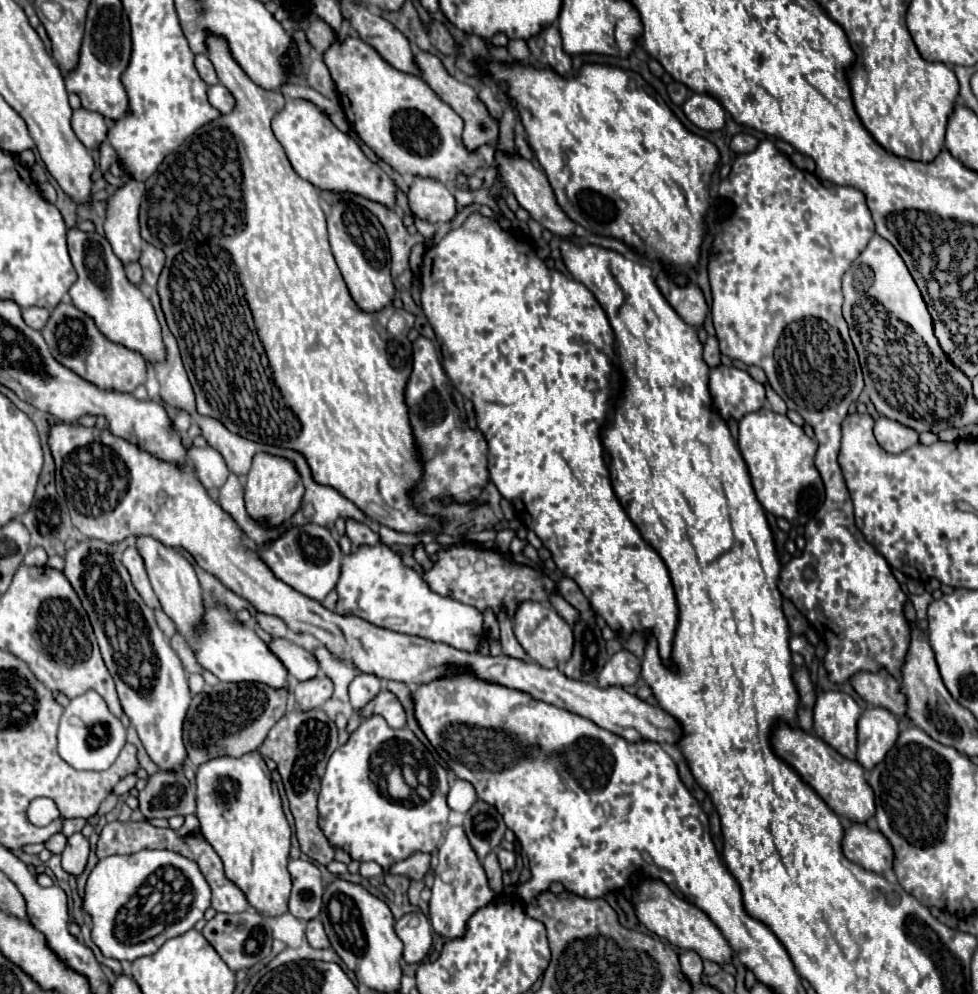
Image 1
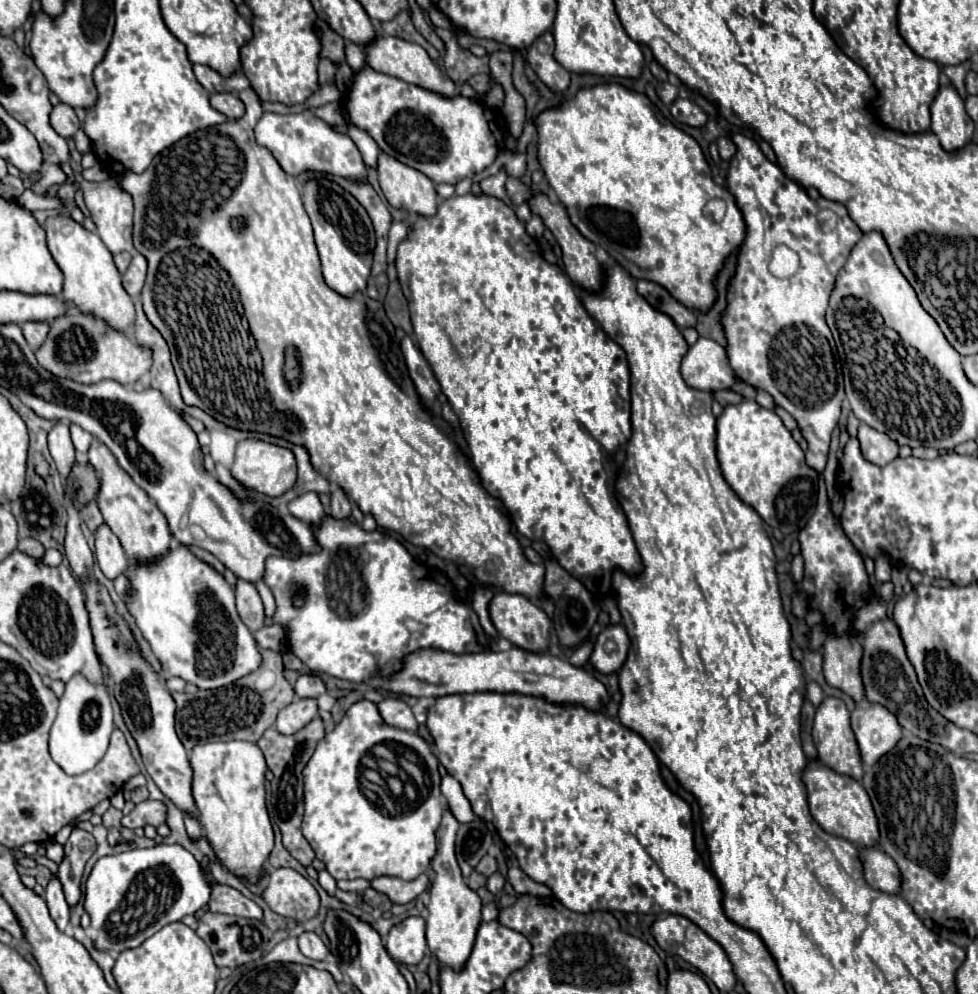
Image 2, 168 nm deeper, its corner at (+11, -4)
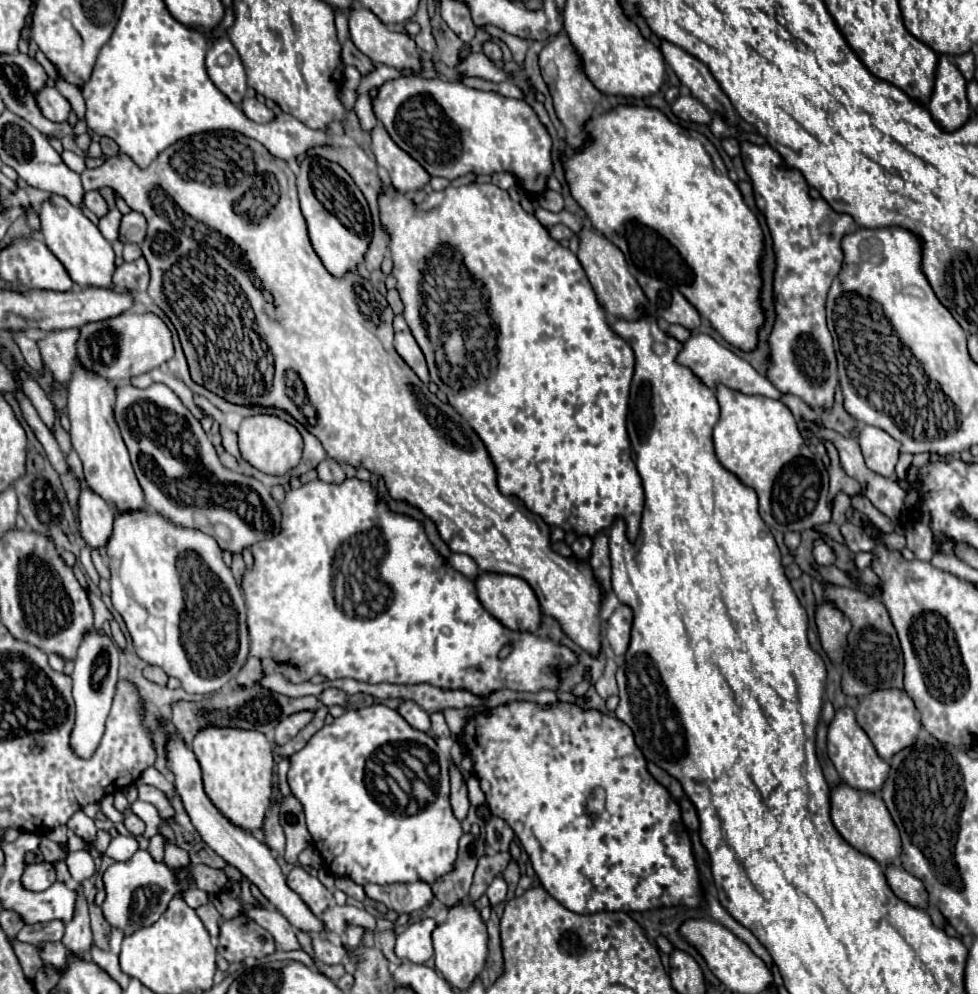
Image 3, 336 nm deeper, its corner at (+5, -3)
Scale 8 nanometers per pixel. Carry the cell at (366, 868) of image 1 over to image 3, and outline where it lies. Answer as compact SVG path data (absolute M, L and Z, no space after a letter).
M335 878L335 888L343 890L349 898L355 898L359 902L365 900L365 892L359 884L353 884L353 880L345 880L345 878Z

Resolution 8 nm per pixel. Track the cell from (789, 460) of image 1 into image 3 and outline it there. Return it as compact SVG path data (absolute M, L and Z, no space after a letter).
M723 384L715 388L721 418L713 430L713 444L719 462L733 472L743 484L751 486L759 498L759 514L763 522L779 532L803 532L813 528L815 524L823 524L831 520L831 510L827 506L829 494L829 476L825 464L809 450L805 440L799 434L797 420L791 410L781 400L771 400L759 394L743 394L739 390L731 390Z

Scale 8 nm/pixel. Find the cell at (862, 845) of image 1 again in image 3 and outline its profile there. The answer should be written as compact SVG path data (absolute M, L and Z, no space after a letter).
M899 864L887 866L885 876L897 898L901 898L903 902L907 902L915 908L927 910L927 890L919 878L905 872Z

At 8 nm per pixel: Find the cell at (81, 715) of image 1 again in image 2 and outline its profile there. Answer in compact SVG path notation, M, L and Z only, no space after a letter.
M73 677L65 685L65 693L59 699L57 719L49 731L49 753L53 761L67 775L81 775L91 771L107 753L109 739L113 733L113 711L111 699L103 685L91 685L83 677Z

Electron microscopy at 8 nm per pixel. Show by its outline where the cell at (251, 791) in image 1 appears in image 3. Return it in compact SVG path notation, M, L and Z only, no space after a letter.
M205 726L193 738L191 750L203 770L205 792L211 802L221 810L233 824L253 832L261 828L261 820L271 804L271 780L273 780L273 746L263 732Z

